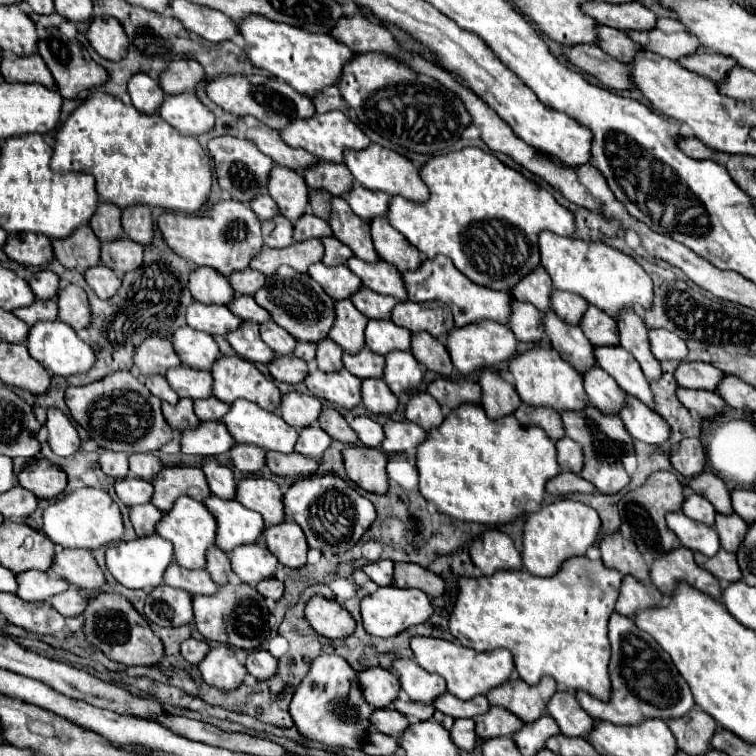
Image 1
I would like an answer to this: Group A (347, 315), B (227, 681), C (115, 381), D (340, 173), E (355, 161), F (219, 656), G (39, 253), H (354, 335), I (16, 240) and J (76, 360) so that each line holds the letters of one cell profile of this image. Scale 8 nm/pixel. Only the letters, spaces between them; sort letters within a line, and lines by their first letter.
A H
B F
C
D
E
G I
J

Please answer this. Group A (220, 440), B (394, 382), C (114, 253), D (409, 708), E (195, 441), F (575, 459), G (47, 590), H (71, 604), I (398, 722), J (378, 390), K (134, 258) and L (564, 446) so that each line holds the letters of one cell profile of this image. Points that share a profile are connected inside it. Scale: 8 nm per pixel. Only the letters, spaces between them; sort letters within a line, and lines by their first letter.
A E
B
C K
D
F L
G
H
I
J

